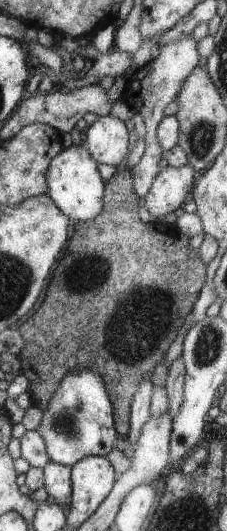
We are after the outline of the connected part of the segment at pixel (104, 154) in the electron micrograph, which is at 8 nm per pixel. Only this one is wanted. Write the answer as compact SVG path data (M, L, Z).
M110 114L98 116L82 132L83 142L89 156L97 163L116 167L130 149L130 139L125 123Z

